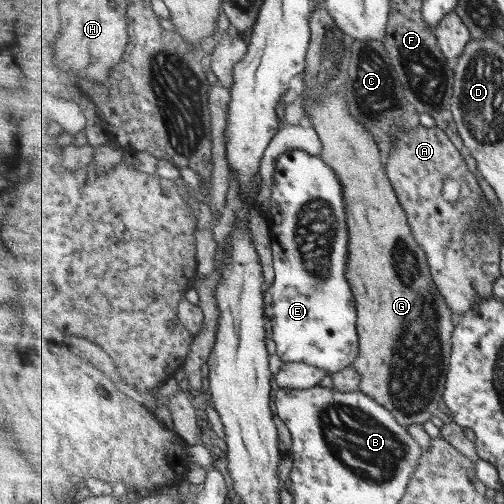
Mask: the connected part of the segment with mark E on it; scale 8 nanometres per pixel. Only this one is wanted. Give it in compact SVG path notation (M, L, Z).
M287 150L275 162L271 206L265 214L272 232L276 280L265 293L266 316L270 318L276 354L283 363L300 362L319 366L332 374L353 366L360 354L358 306L348 279L350 226L346 194L339 175L320 155L306 150Z

